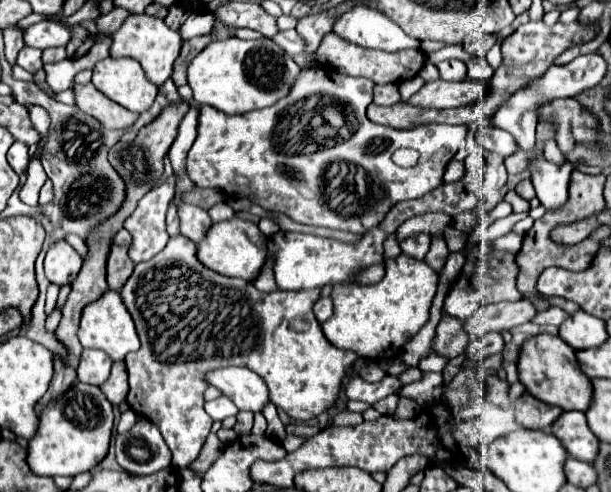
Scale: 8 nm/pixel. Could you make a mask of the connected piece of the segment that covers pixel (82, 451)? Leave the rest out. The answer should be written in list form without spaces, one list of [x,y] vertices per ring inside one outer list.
[[[75,382],[65,394],[49,402],[39,416],[39,428],[27,446],[31,472],[37,476],[75,476],[89,472],[109,450],[113,418],[113,406],[101,388]]]

